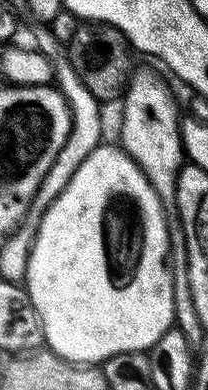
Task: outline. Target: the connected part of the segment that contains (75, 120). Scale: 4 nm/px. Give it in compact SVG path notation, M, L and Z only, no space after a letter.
M49 28L38 30L41 31L37 34L36 49L45 54L52 62L55 85L67 100L71 116L71 132L67 136L63 148L59 148L59 156L55 156L55 164L51 164L51 168L47 168L47 176L43 176L43 180L39 184L39 192L33 201L33 210L44 212L60 196L63 188L67 188L67 184L71 184L71 176L75 176L79 164L83 164L83 160L87 160L87 156L91 156L91 152L95 152L98 146L102 145L101 110L103 110L103 106L95 96L91 96L91 92L87 92L87 84L83 84L83 80L79 80L79 72L75 72L75 68L70 64L69 55L62 42L55 38Z

